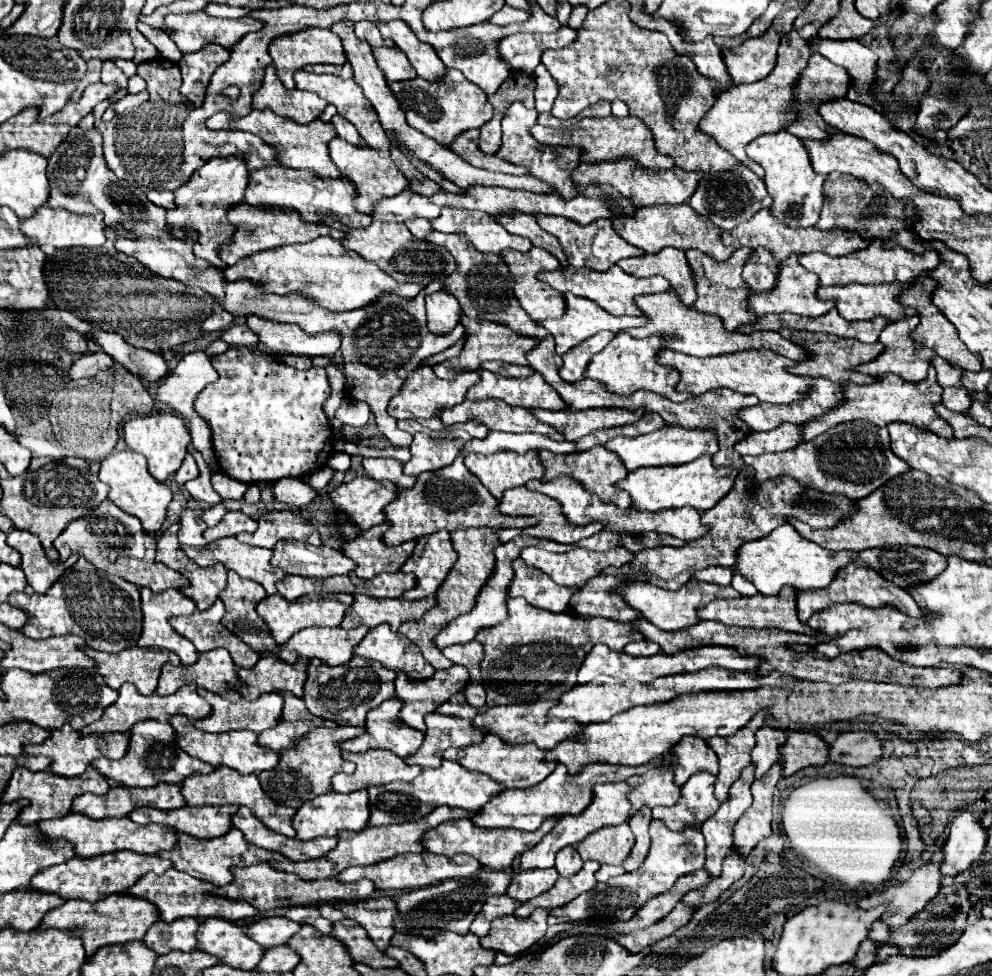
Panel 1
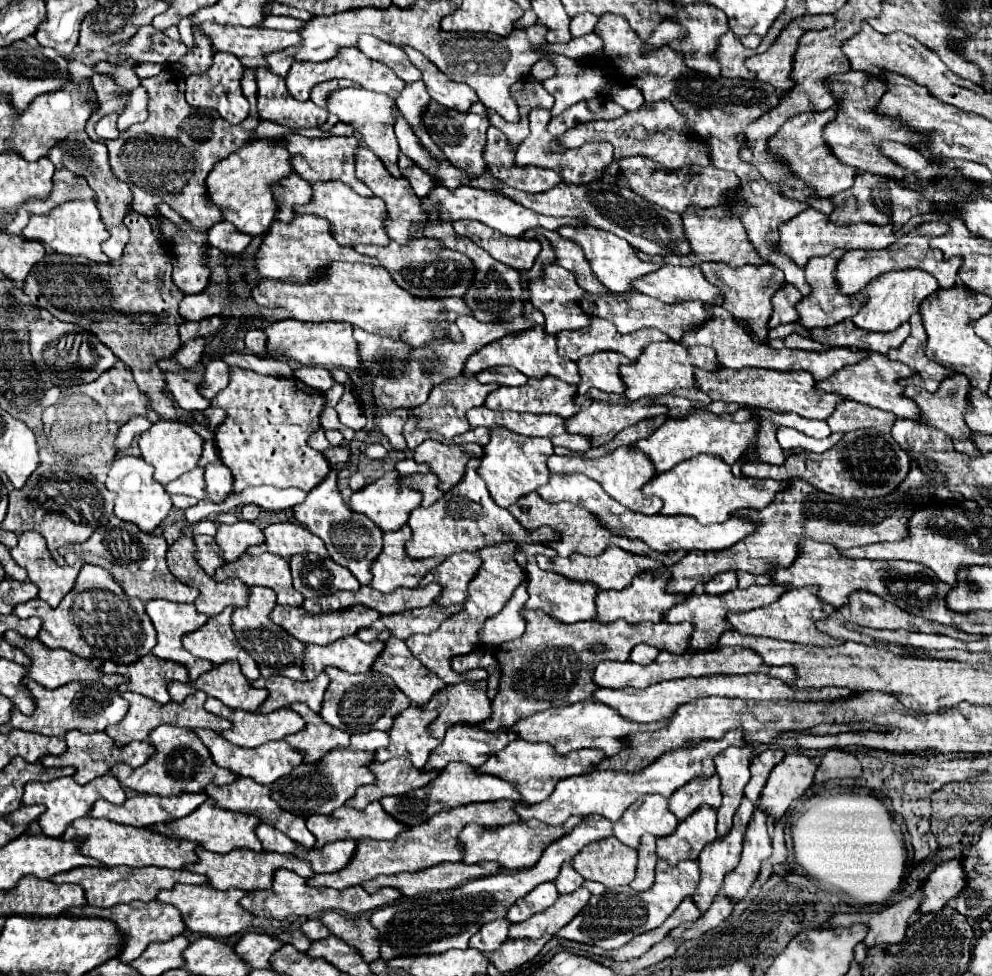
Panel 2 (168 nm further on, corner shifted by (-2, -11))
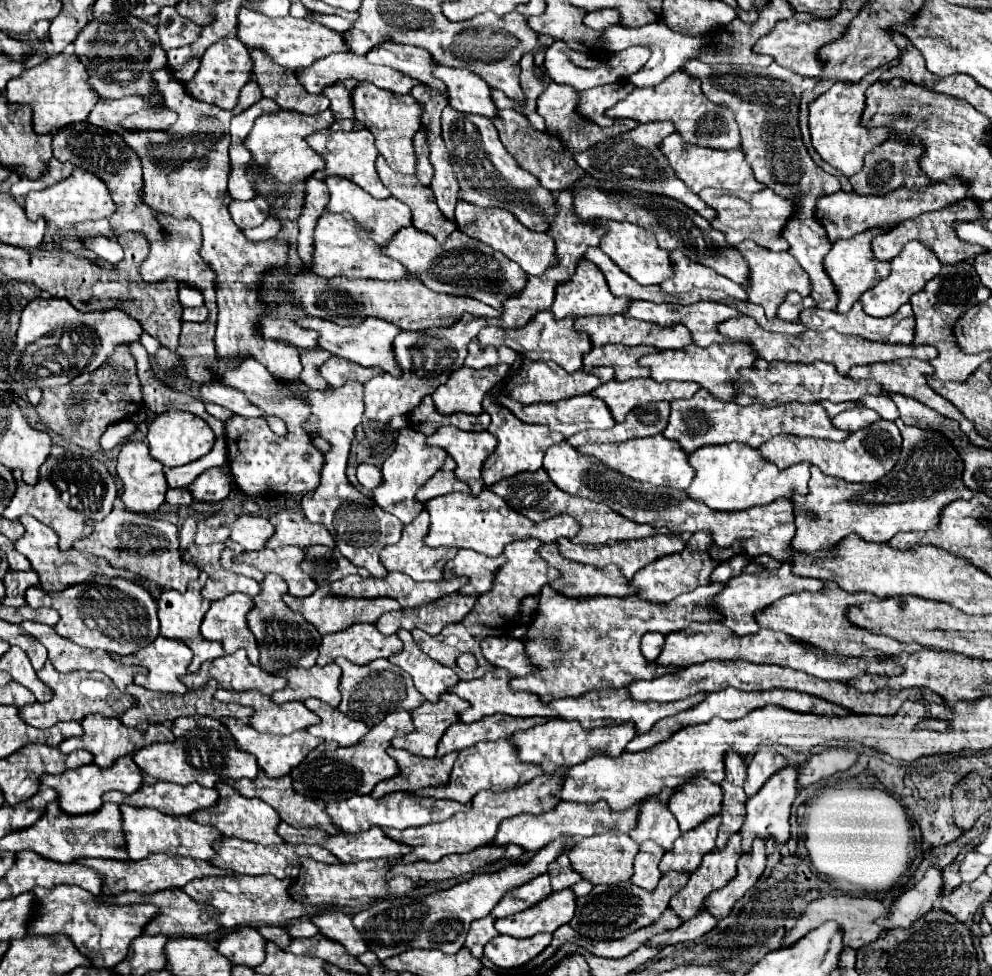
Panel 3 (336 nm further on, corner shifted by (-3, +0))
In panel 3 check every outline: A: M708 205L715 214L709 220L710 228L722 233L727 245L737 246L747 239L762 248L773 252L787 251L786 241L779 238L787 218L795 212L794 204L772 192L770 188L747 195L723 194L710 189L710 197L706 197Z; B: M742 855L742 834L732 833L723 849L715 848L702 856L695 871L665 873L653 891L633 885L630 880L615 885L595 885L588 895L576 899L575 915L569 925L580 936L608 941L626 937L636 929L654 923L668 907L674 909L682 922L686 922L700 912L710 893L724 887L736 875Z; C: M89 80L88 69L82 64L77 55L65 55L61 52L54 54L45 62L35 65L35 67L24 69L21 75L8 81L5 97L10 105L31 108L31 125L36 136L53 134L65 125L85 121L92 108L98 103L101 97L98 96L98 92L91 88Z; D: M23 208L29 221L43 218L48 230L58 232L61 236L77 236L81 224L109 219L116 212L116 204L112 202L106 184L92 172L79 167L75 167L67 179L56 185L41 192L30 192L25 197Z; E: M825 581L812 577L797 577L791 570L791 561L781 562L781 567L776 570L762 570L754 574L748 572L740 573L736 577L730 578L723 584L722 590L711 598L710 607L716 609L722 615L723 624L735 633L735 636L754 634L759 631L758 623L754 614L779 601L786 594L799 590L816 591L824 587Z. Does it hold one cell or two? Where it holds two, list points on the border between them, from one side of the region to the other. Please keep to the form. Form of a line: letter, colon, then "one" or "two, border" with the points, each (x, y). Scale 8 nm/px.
A: one
B: two, border (689, 873), (685, 885), (669, 900), (669, 906)
C: one
D: one
E: one

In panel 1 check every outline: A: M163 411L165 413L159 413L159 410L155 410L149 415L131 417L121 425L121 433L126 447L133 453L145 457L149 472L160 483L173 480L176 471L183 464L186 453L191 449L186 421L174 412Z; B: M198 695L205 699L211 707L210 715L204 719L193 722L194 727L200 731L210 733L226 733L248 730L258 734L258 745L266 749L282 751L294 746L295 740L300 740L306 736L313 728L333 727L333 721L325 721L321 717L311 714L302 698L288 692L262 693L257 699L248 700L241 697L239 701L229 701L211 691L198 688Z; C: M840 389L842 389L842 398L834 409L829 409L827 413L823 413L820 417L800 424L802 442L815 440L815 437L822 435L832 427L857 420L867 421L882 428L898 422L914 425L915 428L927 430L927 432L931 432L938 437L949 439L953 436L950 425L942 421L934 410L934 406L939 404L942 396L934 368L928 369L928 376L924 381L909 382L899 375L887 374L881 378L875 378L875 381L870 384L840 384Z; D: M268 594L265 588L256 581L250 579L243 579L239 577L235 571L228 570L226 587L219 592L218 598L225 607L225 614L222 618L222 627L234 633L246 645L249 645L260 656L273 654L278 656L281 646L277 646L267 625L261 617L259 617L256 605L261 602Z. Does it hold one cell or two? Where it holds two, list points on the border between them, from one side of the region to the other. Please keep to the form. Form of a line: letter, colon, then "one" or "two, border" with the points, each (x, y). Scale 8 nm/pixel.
A: one
B: two, border (280, 692), (283, 701), (281, 716), (273, 727), (257, 733)
C: one
D: one

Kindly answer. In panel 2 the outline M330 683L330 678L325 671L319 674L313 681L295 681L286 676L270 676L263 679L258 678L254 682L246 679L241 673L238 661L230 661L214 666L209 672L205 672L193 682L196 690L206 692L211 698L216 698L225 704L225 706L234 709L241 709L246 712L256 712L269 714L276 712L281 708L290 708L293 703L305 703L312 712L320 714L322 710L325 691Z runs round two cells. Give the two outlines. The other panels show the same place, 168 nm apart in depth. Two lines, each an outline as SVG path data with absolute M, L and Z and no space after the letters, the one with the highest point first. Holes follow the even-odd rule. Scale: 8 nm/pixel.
M238 661L214 666L209 672L201 674L193 682L193 687L220 700L229 708L246 712L258 711L269 697L266 688L257 689L252 686L252 682L241 673Z
M325 671L313 681L295 681L286 676L270 676L258 678L252 682L257 689L266 688L269 697L258 709L261 714L276 712L281 708L290 708L293 703L305 703L312 712L320 714L322 710L325 691L330 683L330 678Z

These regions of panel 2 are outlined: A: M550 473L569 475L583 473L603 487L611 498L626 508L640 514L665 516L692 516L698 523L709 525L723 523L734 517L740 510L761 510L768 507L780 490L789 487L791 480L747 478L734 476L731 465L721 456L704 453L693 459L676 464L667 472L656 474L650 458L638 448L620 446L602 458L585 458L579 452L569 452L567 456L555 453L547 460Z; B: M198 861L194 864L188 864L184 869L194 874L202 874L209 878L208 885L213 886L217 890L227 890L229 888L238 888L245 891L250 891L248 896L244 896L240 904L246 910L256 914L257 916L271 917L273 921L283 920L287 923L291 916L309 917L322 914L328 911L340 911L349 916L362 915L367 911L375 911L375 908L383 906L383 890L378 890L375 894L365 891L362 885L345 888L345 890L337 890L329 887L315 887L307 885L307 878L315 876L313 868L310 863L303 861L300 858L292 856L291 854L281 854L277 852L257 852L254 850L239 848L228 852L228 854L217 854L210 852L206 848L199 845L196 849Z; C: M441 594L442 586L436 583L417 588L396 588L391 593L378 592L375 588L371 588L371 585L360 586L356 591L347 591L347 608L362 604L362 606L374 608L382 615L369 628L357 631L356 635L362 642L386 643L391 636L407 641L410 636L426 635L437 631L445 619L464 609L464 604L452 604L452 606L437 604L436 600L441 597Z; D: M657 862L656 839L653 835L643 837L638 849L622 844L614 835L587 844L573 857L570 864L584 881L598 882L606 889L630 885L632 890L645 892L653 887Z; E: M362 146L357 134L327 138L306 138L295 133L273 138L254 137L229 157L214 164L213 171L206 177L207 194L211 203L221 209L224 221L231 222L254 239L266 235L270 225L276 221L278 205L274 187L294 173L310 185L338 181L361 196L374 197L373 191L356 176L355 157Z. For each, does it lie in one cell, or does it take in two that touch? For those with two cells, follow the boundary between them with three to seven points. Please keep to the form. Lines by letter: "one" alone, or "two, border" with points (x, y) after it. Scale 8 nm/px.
A: two, border (656, 475), (641, 490), (646, 495), (656, 495), (661, 500), (659, 512)
B: two, border (306, 878), (288, 868), (281, 867), (273, 873), (272, 883), (269, 887), (250, 891)
C: two, border (435, 603), (398, 613), (382, 615)
D: two, border (638, 849), (635, 874), (630, 884)
E: two, border (283, 136), (281, 142), (289, 154), (289, 162), (294, 172)

